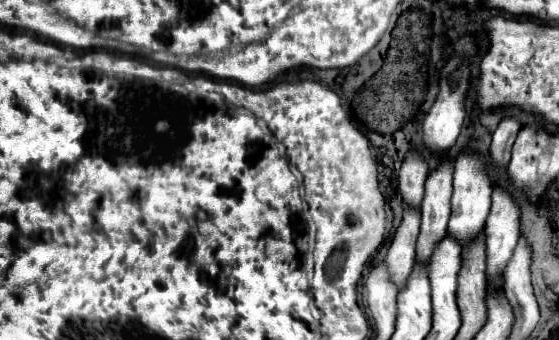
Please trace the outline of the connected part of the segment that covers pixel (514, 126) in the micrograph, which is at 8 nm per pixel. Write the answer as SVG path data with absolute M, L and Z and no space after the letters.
M503 118L493 134L491 144L491 156L499 166L507 166L511 158L511 146L517 138L517 132L521 130L521 122L517 118Z

